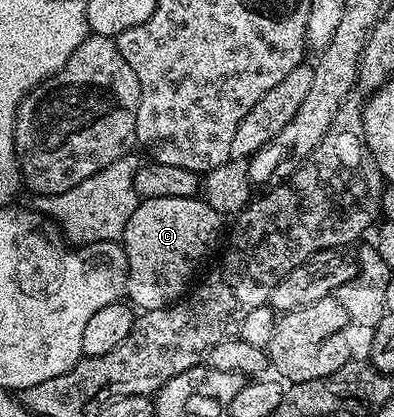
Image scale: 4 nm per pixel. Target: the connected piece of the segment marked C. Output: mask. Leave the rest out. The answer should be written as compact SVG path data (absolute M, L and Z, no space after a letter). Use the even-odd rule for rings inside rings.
M154 197L137 205L133 216L126 222L122 246L128 258L128 290L126 299L133 308L141 312L162 309L176 302L189 290L196 266L208 255L208 246L220 231L222 216L203 198L195 197Z

